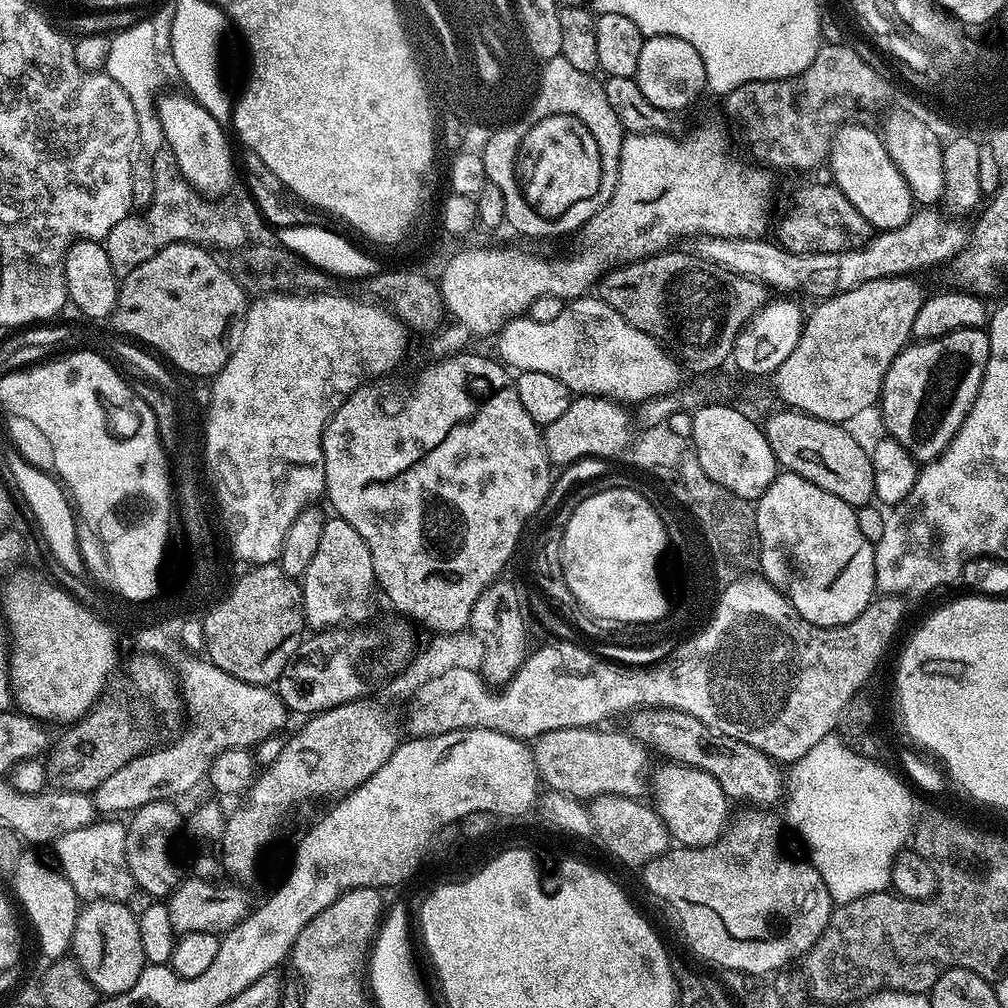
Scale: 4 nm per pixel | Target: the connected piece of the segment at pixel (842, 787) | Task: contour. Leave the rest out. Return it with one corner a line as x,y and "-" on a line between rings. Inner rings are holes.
826,740
820,747
815,750
806,750
806,754
802,754
802,758
798,758
791,765
790,771
786,776
786,801
788,800
788,820
792,823
792,828
798,835
804,839
804,844
808,847
807,859
810,861
816,873
819,874
822,882
826,884
826,890
832,895
833,901
837,905
845,904
851,900
857,900
863,896
869,896
875,892
883,892
891,885
892,861
890,857
895,852
896,845
904,837
904,831
907,831
907,821
911,818
908,809
910,807
908,801
908,793
904,792
900,784
896,783
889,774
881,771
880,768
862,760
851,752
845,751
836,740

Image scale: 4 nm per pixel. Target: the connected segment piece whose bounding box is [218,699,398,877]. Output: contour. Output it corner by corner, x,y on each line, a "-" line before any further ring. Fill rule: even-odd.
367,699
355,700
342,706
334,706
325,712
309,715
308,720
288,741
284,749
272,760
272,765
264,773
257,775
251,788
243,797
244,805
236,808
225,819
224,832
218,839
220,865
229,877
252,876
260,864
260,855
264,847
284,828
284,823
292,816
295,808
303,804
312,804
315,800
335,801
337,798
353,792
362,782
366,782
394,754
398,737
392,733
392,728
380,717
380,712

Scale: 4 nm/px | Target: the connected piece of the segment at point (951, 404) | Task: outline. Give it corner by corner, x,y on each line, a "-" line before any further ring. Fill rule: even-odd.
959,328
933,340
909,343
896,355
890,370
886,370
886,378
880,391
878,407
884,415
887,435
906,446
906,450
917,462
938,459
968,417
970,406
976,400
978,390
982,386
989,358
990,342
984,328

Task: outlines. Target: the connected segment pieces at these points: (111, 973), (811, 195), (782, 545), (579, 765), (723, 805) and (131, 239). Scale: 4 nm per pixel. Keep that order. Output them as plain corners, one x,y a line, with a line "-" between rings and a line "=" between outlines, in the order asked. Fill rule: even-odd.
90,900
77,911
70,952
86,978
105,997
130,990
146,966
138,916
118,900
=
831,182
816,184
805,192
796,196
796,206
789,214
788,220
780,224
780,247
797,252
810,254
811,252
847,252
849,249
863,248
874,235
874,229
854,206
=
781,471
770,482
770,486
755,501
756,529
760,535
758,568
763,576
779,592
786,593
789,602
814,626
833,628
846,622
854,622
862,610
866,610
877,595
876,549
866,542
862,530
858,530
856,509
851,508
842,498
826,494
822,486
806,482
797,472
=
563,728
547,731
533,741
532,757
541,783
553,792
579,800
595,796
637,797
646,766
647,751
627,733
602,732
600,728
=
661,763
661,768
652,776
652,800
656,812
662,818
662,822
668,827
668,835
677,845
685,848
701,848
706,844
712,844
724,833
730,819
730,801
728,795
718,786
710,774
706,774
700,768
691,768
688,764
=
171,167
156,169
156,193
152,201
143,209
141,216
130,214
110,230
103,241
108,251
110,266
116,271
117,277
130,274
142,262
154,258
158,250
171,244
197,244
199,248
217,250
216,248
240,248
248,240
252,228
240,216
227,216
224,212
215,212
209,201
196,189
191,188
184,179
174,174

